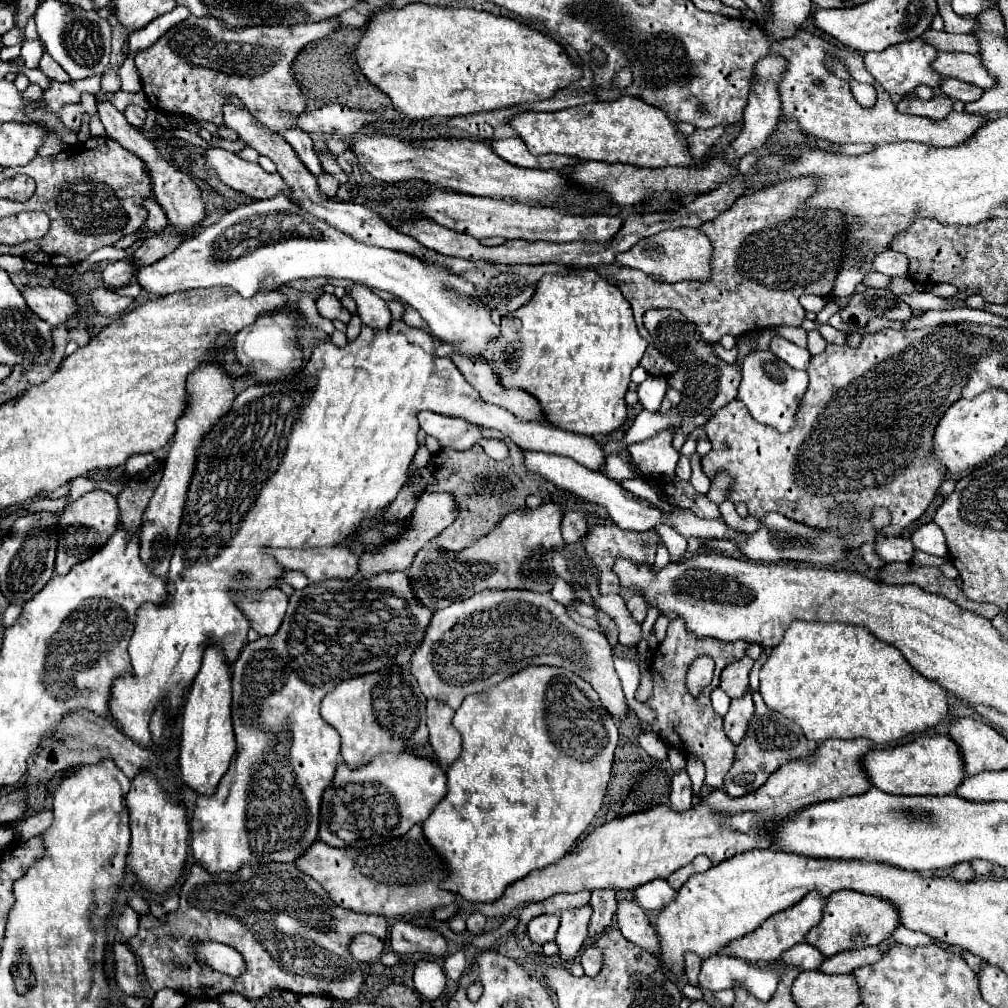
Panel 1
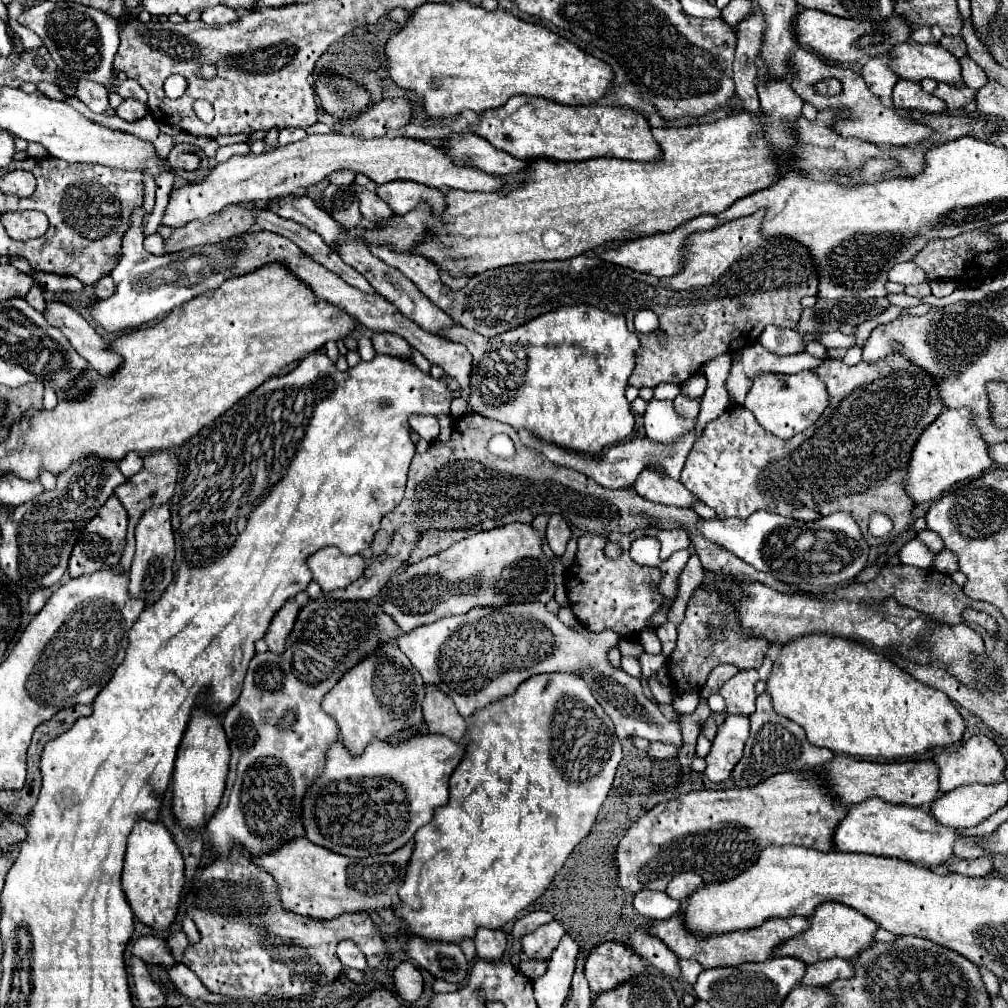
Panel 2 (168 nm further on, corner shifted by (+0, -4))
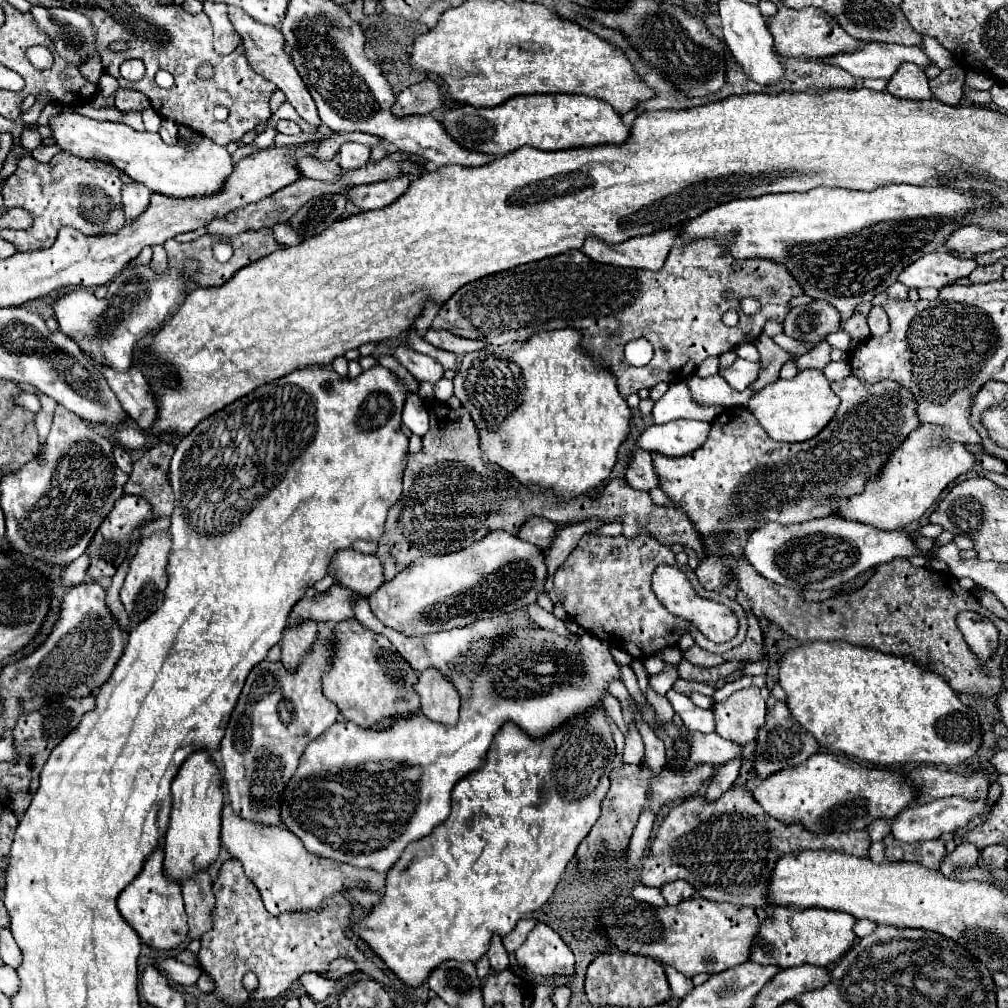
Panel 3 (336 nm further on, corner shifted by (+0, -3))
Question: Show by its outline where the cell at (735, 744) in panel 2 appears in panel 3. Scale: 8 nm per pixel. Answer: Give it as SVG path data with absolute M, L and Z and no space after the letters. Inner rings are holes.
M730 760L728 764L720 766L718 772L714 774L714 778L710 780L710 786L708 786L704 798L710 800L710 802L714 802L714 800L718 800L724 792L728 792L728 790L734 786L736 778L738 778L738 770L740 770L740 760Z

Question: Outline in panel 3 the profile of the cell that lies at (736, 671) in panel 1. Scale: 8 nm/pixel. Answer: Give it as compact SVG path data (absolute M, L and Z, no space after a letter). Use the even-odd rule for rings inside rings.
M750 686L734 692L726 702L714 706L716 732L740 746L756 740L758 728L766 720L766 702L760 696L760 688Z

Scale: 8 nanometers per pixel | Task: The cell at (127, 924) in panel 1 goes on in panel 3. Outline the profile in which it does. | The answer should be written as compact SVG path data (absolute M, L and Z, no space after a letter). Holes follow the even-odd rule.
M166 958L160 964L160 970L166 972L174 982L184 984L184 986L196 984L196 980L200 976L200 968L198 966L188 966L188 964L182 964L180 960L174 960L174 958Z

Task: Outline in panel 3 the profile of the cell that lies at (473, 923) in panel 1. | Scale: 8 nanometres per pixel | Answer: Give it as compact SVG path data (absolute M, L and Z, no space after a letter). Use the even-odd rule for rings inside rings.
M492 936L490 950L488 950L486 956L488 956L488 960L490 960L492 970L502 972L502 970L508 968L508 952L504 950L504 946L502 946L502 938L500 938L500 936Z

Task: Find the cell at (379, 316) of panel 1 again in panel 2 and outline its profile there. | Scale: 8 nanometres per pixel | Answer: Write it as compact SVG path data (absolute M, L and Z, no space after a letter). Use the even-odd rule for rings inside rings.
M374 333L372 345L376 353L384 355L396 355L396 357L410 357L410 345L406 339L394 335L394 333Z

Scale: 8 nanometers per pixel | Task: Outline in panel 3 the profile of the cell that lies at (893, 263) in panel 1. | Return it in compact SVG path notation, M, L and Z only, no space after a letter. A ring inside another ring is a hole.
M932 252L904 268L898 280L908 288L934 286L940 290L944 286L952 286L960 278L966 278L976 266L976 260L954 258L948 252Z

